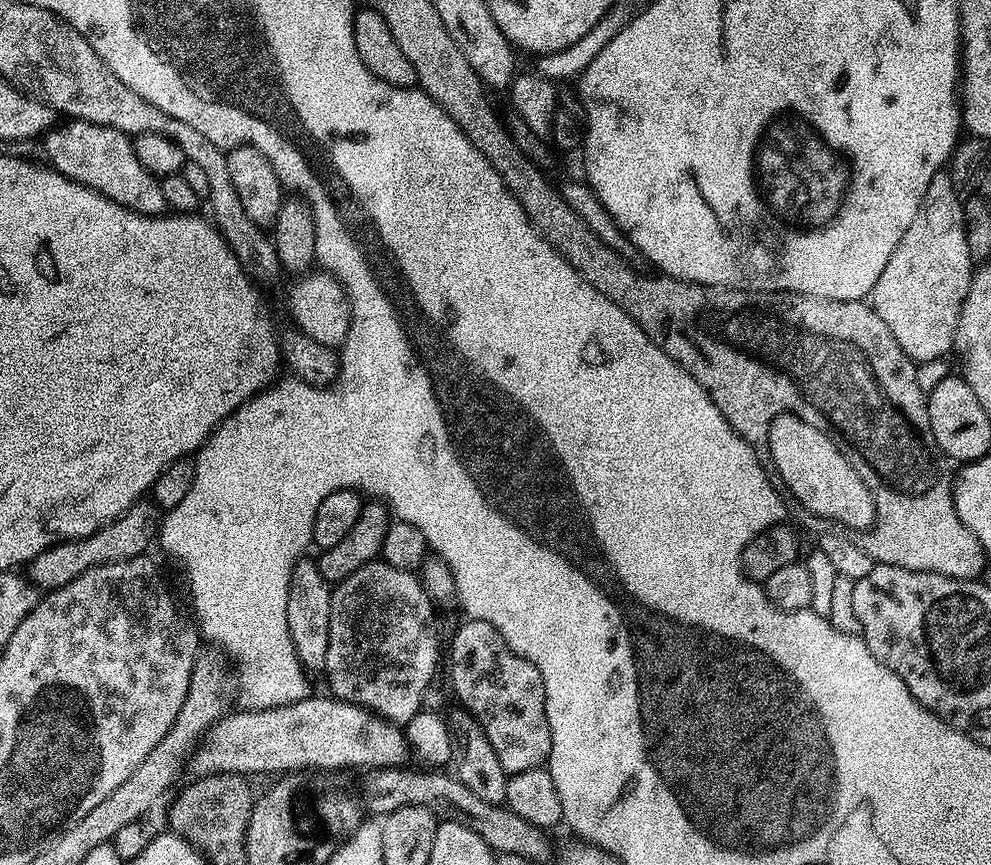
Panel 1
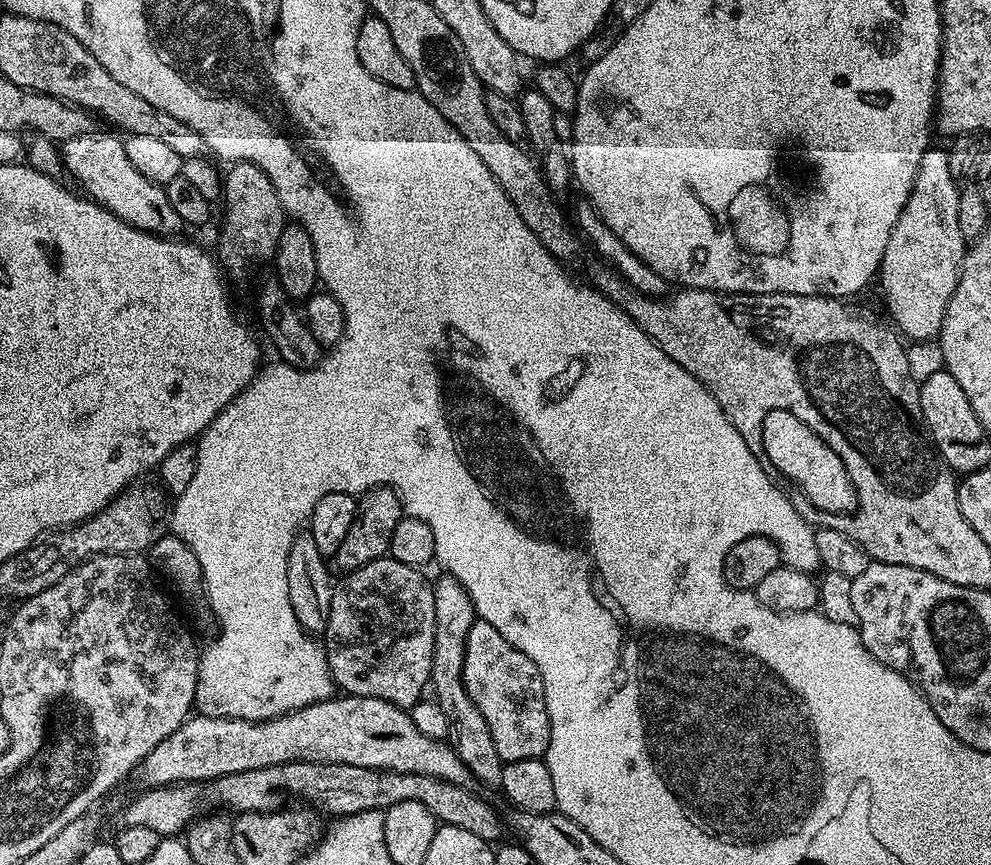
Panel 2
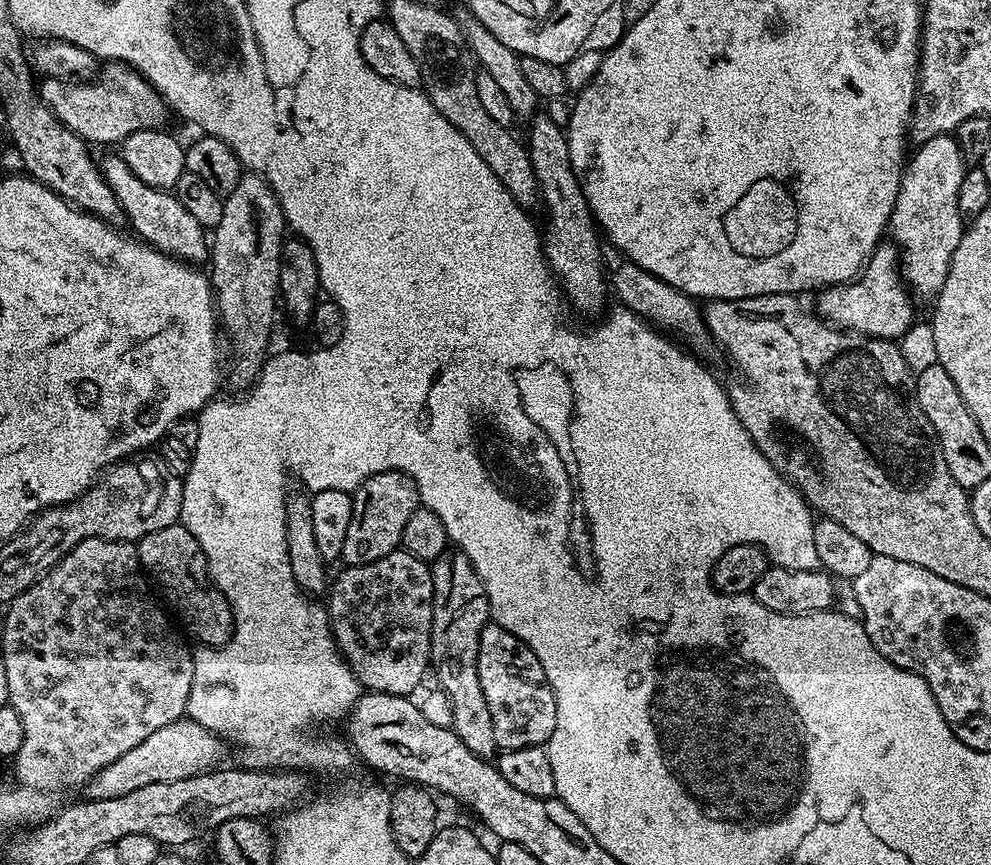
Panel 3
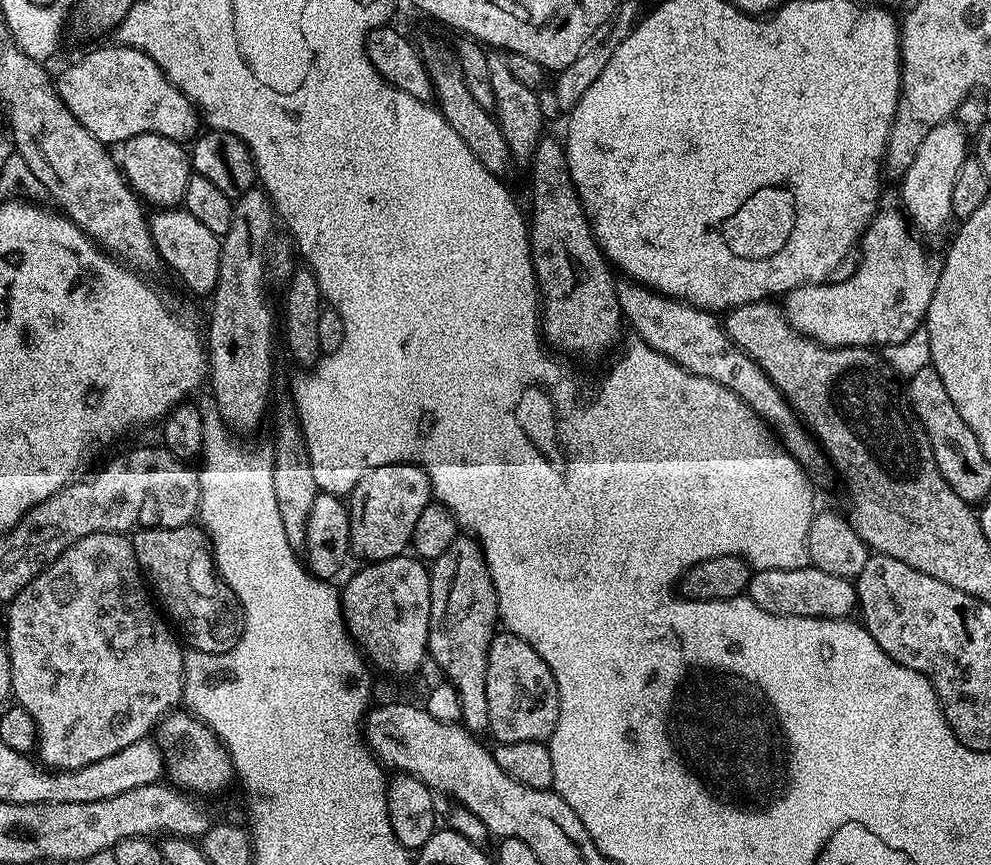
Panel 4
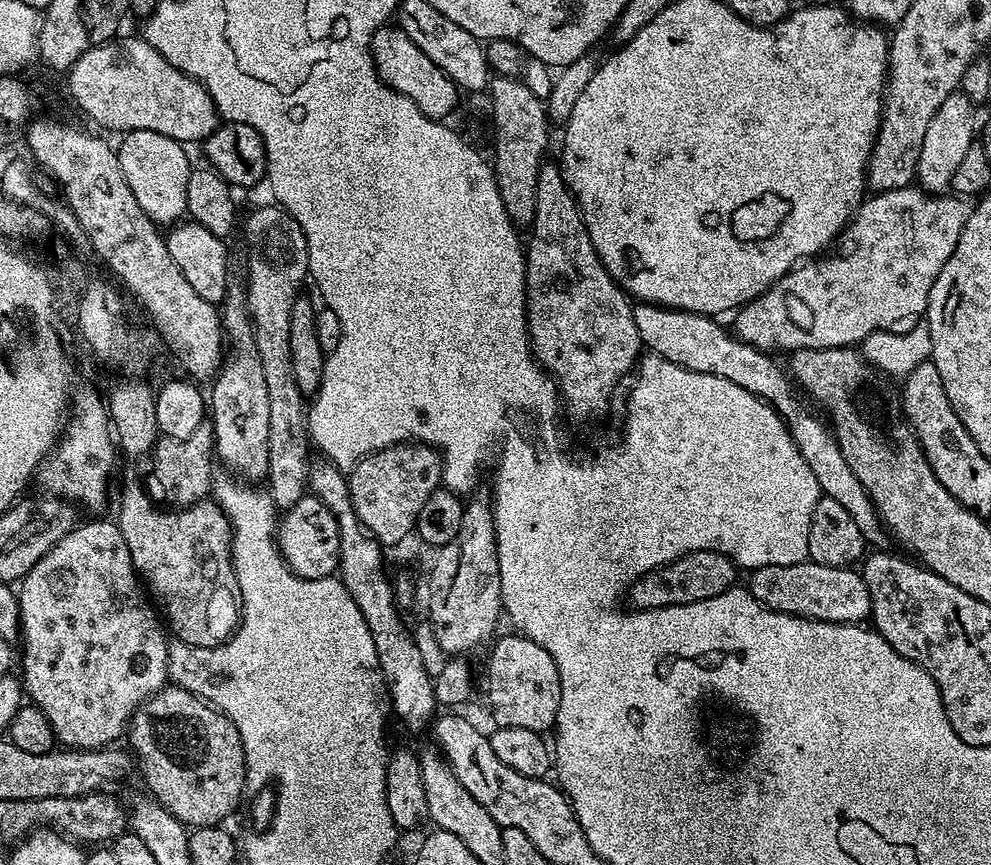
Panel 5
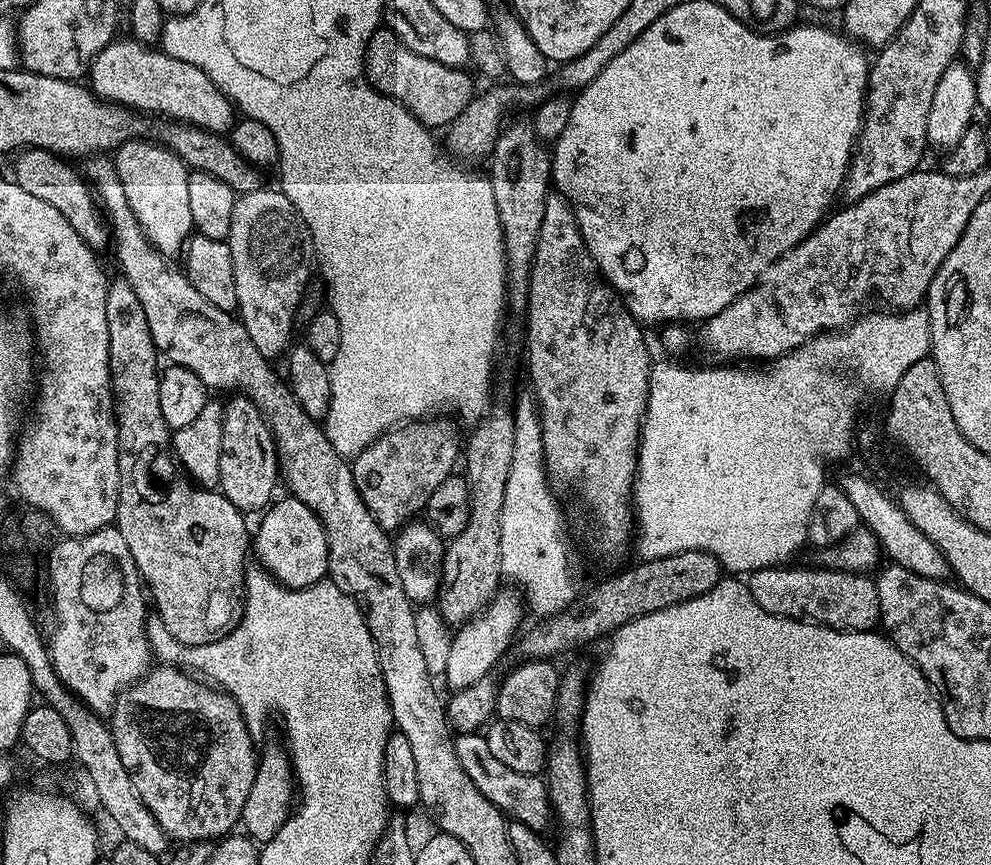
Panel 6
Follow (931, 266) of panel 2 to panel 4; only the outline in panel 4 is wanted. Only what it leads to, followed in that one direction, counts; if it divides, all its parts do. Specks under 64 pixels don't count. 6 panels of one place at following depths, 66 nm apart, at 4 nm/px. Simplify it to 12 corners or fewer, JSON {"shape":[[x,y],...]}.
{"shape":[[944,120],[899,181],[903,211],[932,236],[953,219],[951,191],[970,136]]}

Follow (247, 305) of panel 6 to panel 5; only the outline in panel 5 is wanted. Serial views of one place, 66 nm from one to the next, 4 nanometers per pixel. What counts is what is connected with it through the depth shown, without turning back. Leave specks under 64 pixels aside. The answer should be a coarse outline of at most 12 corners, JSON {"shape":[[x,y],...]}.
{"shape":[[269,202],[243,221],[246,295],[266,394],[266,491],[306,495],[306,396],[290,314],[309,279],[302,226]]}

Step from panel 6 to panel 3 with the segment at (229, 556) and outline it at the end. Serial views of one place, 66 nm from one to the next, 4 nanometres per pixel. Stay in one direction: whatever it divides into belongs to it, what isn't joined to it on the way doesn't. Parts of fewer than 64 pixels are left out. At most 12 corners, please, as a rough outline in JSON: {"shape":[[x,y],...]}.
{"shape":[[183,526],[138,541],[160,583],[204,648],[225,648],[234,621],[210,582],[202,546]]}

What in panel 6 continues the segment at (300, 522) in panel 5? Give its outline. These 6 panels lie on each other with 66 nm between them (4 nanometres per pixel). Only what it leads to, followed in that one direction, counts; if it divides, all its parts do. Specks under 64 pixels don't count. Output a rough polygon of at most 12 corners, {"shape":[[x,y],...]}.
{"shape":[[277,499],[254,528],[259,563],[285,588],[328,576],[310,506]]}

